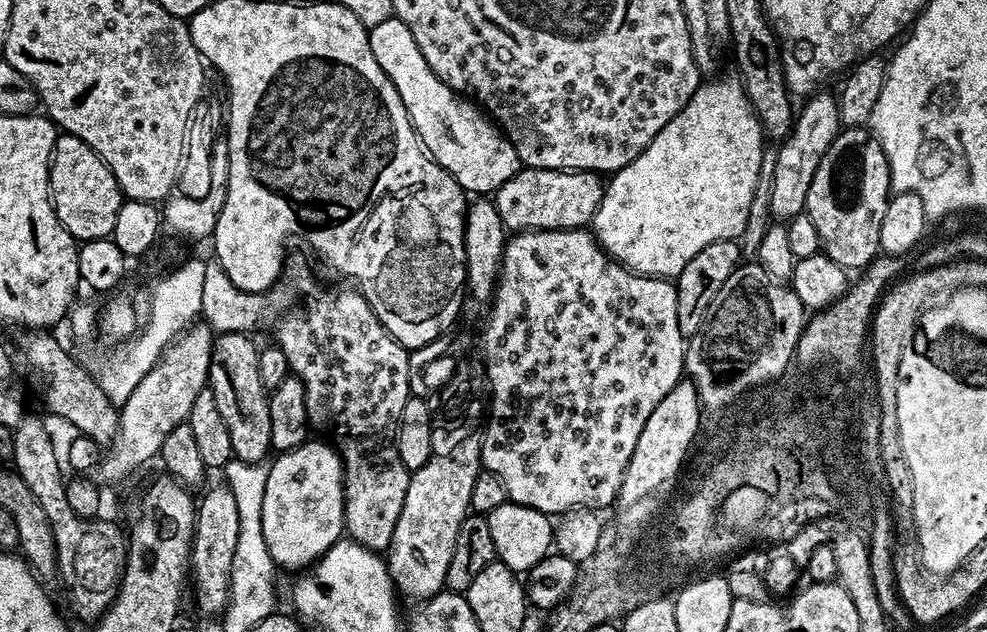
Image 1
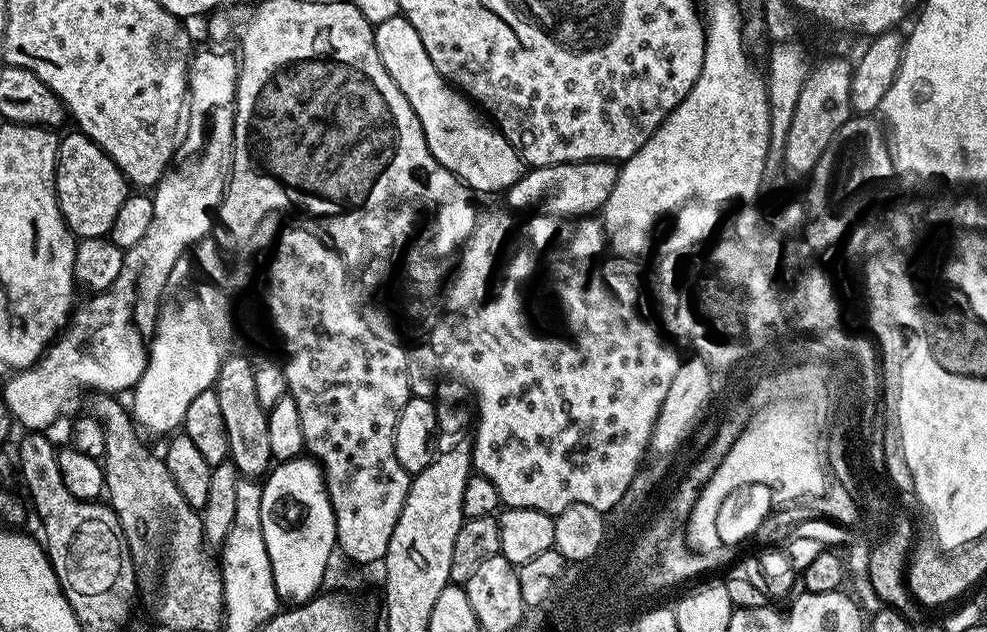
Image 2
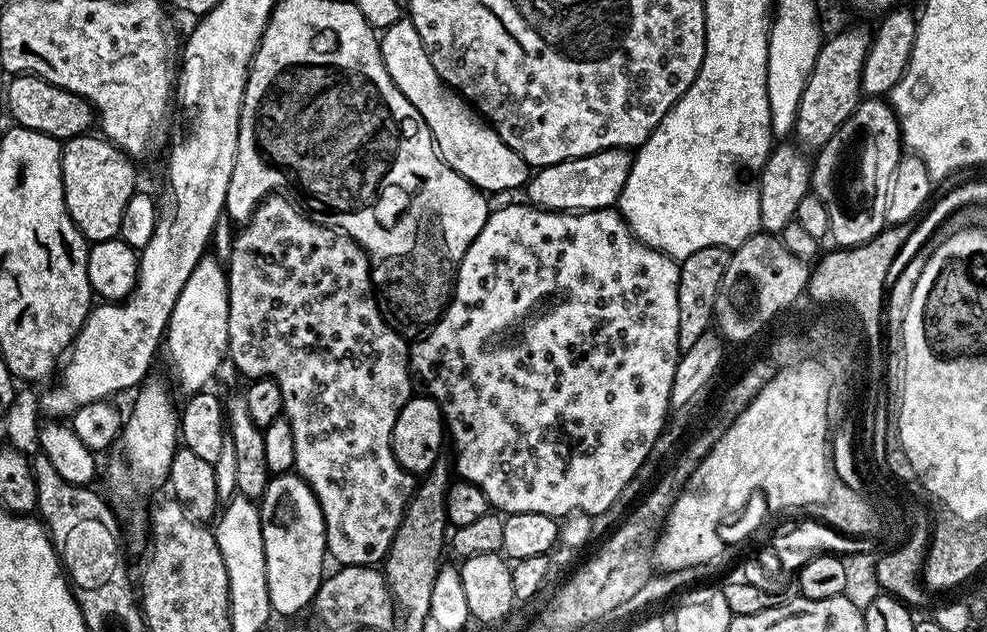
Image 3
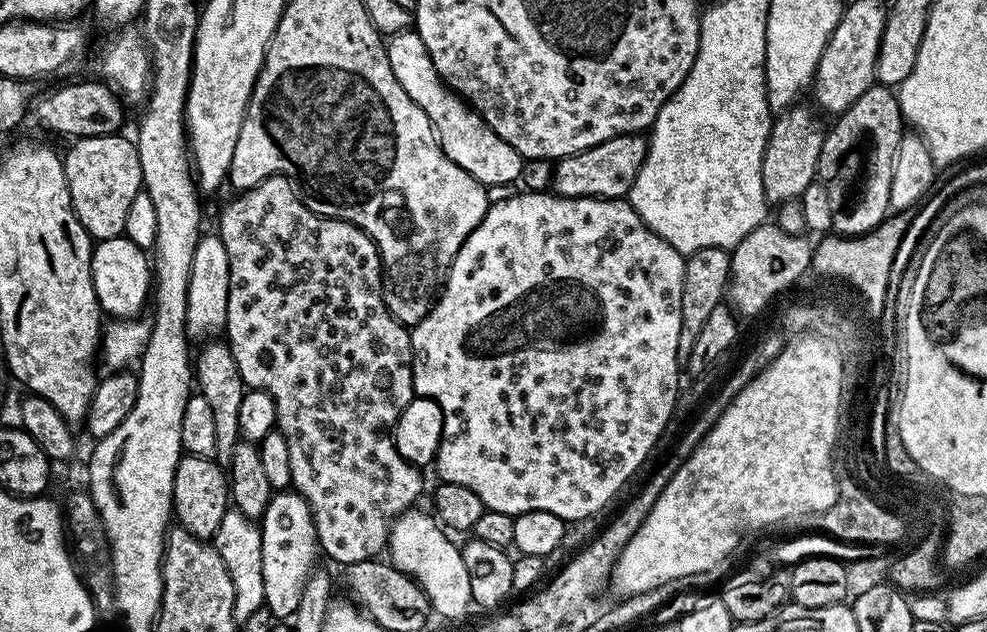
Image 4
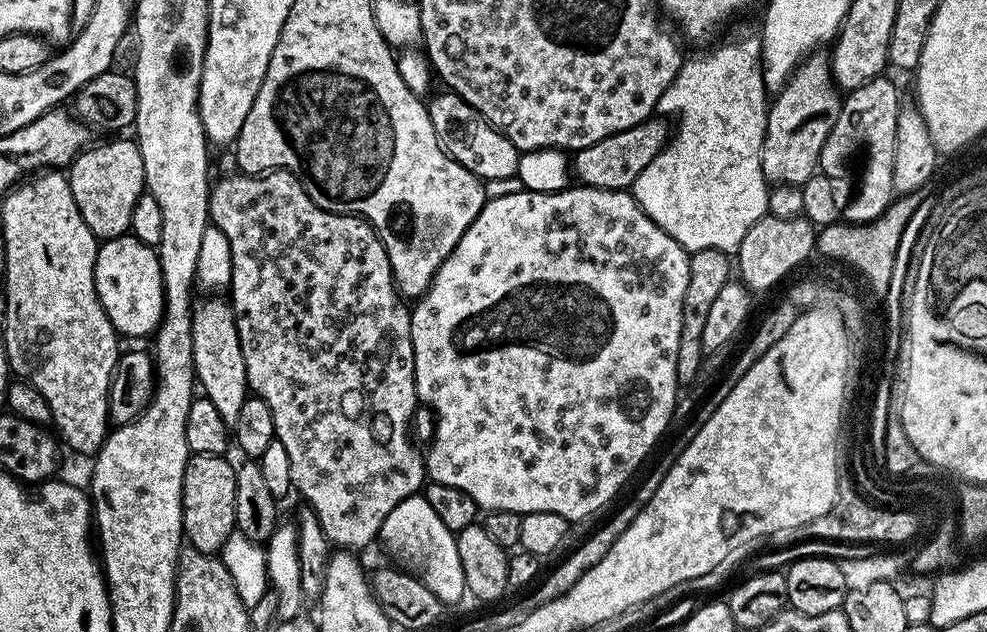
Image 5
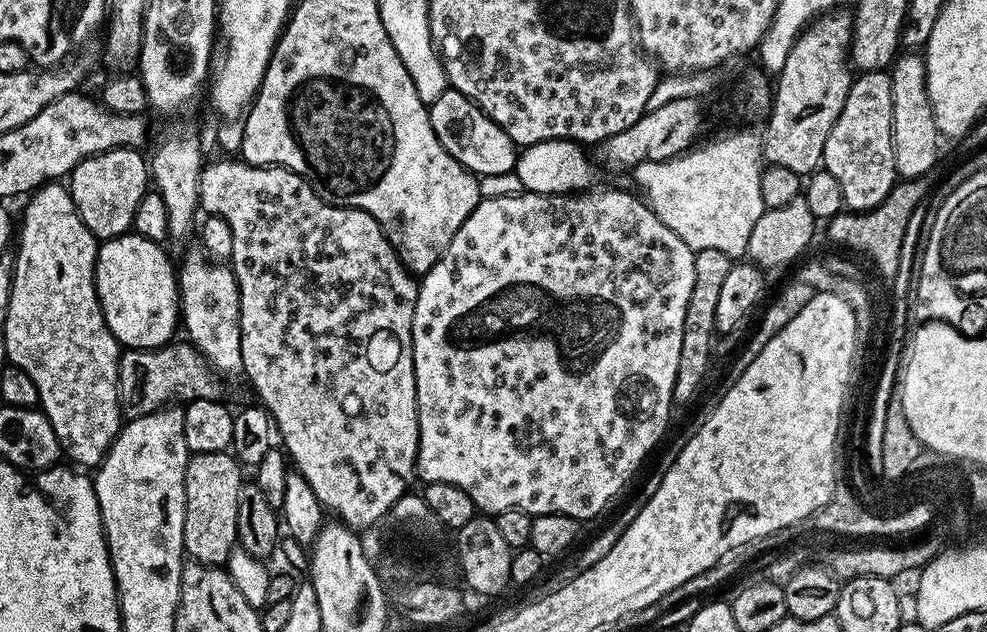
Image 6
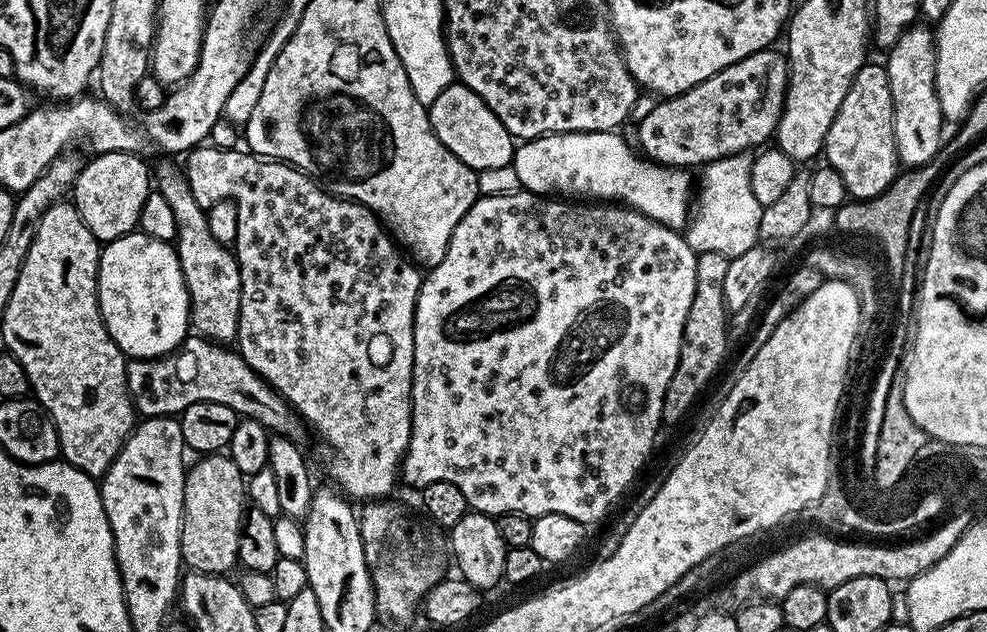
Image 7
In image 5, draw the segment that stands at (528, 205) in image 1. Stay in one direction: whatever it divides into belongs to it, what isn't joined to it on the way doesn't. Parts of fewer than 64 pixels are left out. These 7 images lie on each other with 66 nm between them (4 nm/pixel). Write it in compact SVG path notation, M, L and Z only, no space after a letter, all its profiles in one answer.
M649 118L638 126L630 126L630 130L622 130L618 134L610 134L610 138L602 138L602 142L594 142L594 146L586 146L575 153L570 168L581 185L606 190L628 190L633 187L650 162L658 158L670 139L670 124L664 118Z

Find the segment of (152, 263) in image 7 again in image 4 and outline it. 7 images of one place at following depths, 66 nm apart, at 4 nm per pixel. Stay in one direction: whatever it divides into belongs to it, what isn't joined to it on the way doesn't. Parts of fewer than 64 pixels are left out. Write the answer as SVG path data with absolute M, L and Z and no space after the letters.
M115 236L109 240L99 241L92 249L92 281L96 297L100 303L101 309L105 313L109 312L112 318L136 318L141 315L144 303L149 303L150 293L154 288L154 268L150 263L150 256L145 249L134 246L127 236Z

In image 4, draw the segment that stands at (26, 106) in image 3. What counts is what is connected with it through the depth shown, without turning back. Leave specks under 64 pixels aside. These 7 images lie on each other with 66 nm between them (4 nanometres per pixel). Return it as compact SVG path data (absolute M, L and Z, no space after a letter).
M103 79L84 80L81 84L64 84L45 96L35 97L34 116L52 132L67 138L81 136L115 136L124 124L124 108L115 88Z

